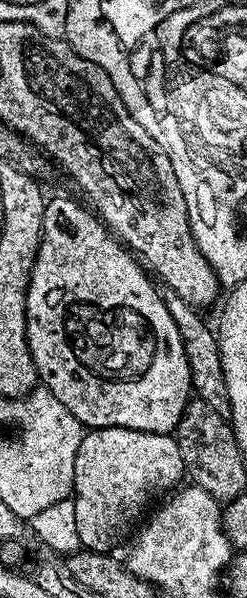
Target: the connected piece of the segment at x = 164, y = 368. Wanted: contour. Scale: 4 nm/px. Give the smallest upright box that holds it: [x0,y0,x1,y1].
[26,196,193,430]

